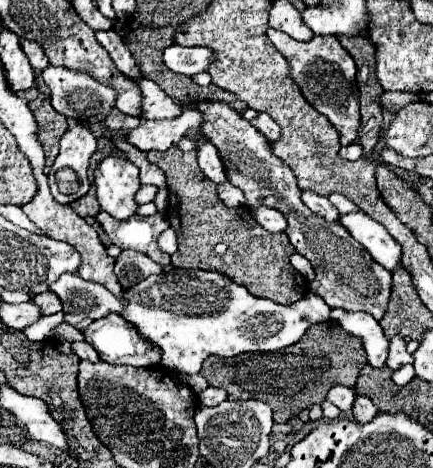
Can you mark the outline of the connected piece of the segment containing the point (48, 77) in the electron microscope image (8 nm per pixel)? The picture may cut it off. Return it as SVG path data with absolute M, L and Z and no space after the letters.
M48 65L48 67L44 67L44 71L40 75L42 75L42 79L50 91L50 99L52 99L54 109L68 119L76 119L76 121L92 125L92 123L104 121L108 117L108 113L114 109L114 101L116 101L114 87L96 81L88 73Z

